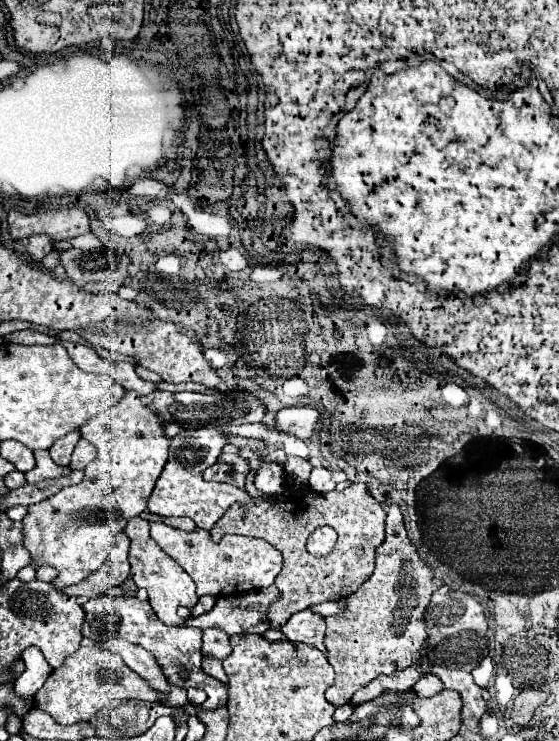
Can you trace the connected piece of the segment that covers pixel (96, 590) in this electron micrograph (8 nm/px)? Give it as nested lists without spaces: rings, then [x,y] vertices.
[[[122,531],[118,533],[108,551],[107,561],[89,577],[85,577],[79,585],[71,585],[63,589],[67,595],[85,595],[85,597],[99,597],[107,589],[121,585],[130,576],[128,554],[130,539]]]

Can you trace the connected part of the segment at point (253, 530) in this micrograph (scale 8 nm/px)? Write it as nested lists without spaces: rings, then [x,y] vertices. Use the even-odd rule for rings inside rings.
[[[253,471],[247,475],[245,489],[259,499],[253,509],[243,509],[233,505],[223,519],[211,529],[213,541],[227,533],[237,535],[251,535],[261,537],[271,543],[275,549],[283,553],[283,569],[275,579],[275,585],[283,593],[279,601],[275,601],[269,611],[267,619],[273,627],[283,625],[291,613],[303,611],[313,603],[323,601],[337,601],[347,593],[353,593],[357,585],[361,585],[375,567],[375,549],[383,543],[383,523],[385,523],[385,509],[383,505],[373,499],[367,491],[365,483],[353,483],[343,491],[329,491],[329,493],[313,493],[308,488],[291,488],[288,486],[283,495],[263,495],[253,487]],[[321,525],[329,525],[339,533],[337,545],[327,557],[313,557],[305,549],[305,541],[309,535]]]

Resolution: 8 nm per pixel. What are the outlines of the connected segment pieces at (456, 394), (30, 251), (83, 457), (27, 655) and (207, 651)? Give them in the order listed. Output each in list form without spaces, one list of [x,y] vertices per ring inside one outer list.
[[[452,383],[441,387],[443,401],[445,401],[445,405],[449,405],[449,407],[461,407],[463,403],[467,403],[467,391],[471,391],[471,389]]]
[[[31,235],[27,243],[27,255],[31,257],[33,265],[37,265],[49,251],[53,249],[53,241],[47,235]]]
[[[81,437],[79,443],[75,445],[75,451],[73,451],[73,459],[71,459],[71,469],[85,469],[87,463],[91,463],[97,455],[97,449],[85,439]]]
[[[29,647],[29,651],[23,651],[23,661],[25,661],[25,671],[16,680],[14,690],[21,699],[33,697],[37,689],[45,683],[45,679],[51,673],[51,667],[47,665],[45,657],[37,647]]]
[[[209,629],[203,633],[203,647],[201,647],[203,657],[213,657],[223,661],[231,653],[229,645],[229,635],[223,633],[221,629]]]

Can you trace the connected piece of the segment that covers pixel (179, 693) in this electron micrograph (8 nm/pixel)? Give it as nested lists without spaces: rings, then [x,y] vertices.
[[[169,685],[169,691],[165,693],[165,705],[171,705],[171,707],[185,707],[189,701],[187,701],[187,691],[179,685]]]

